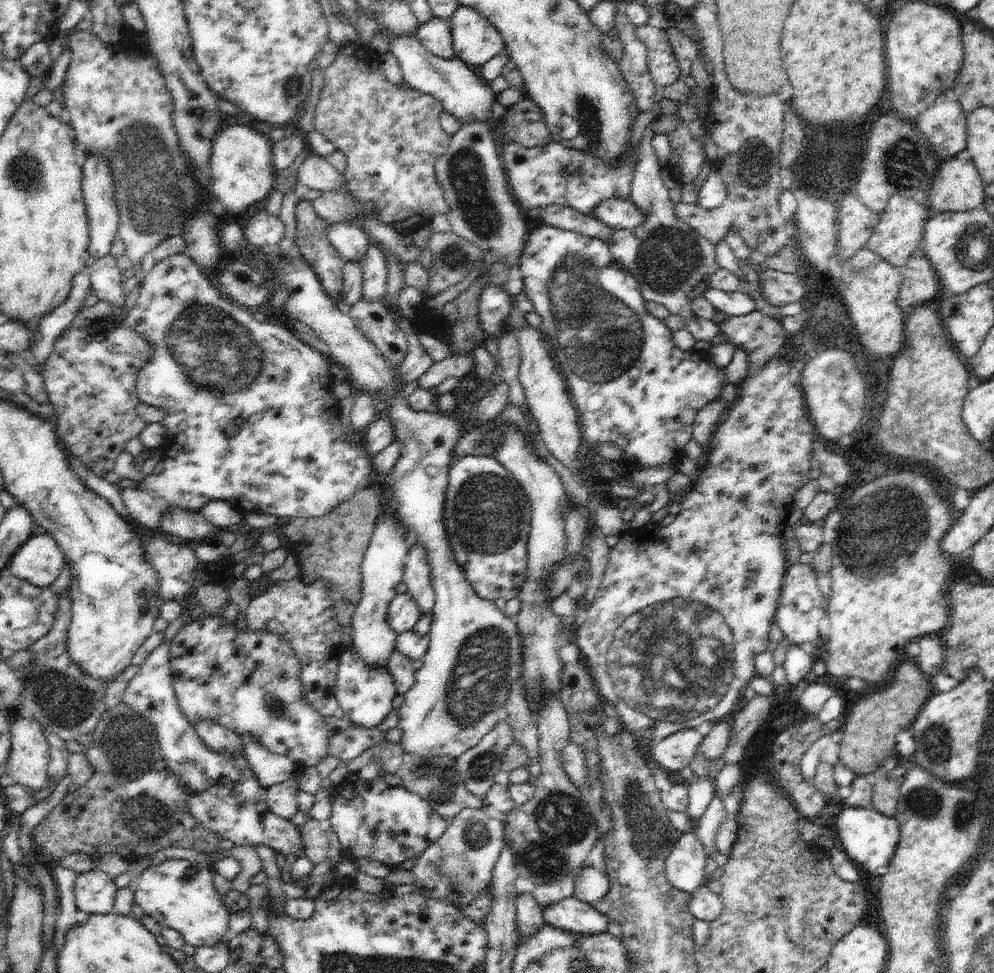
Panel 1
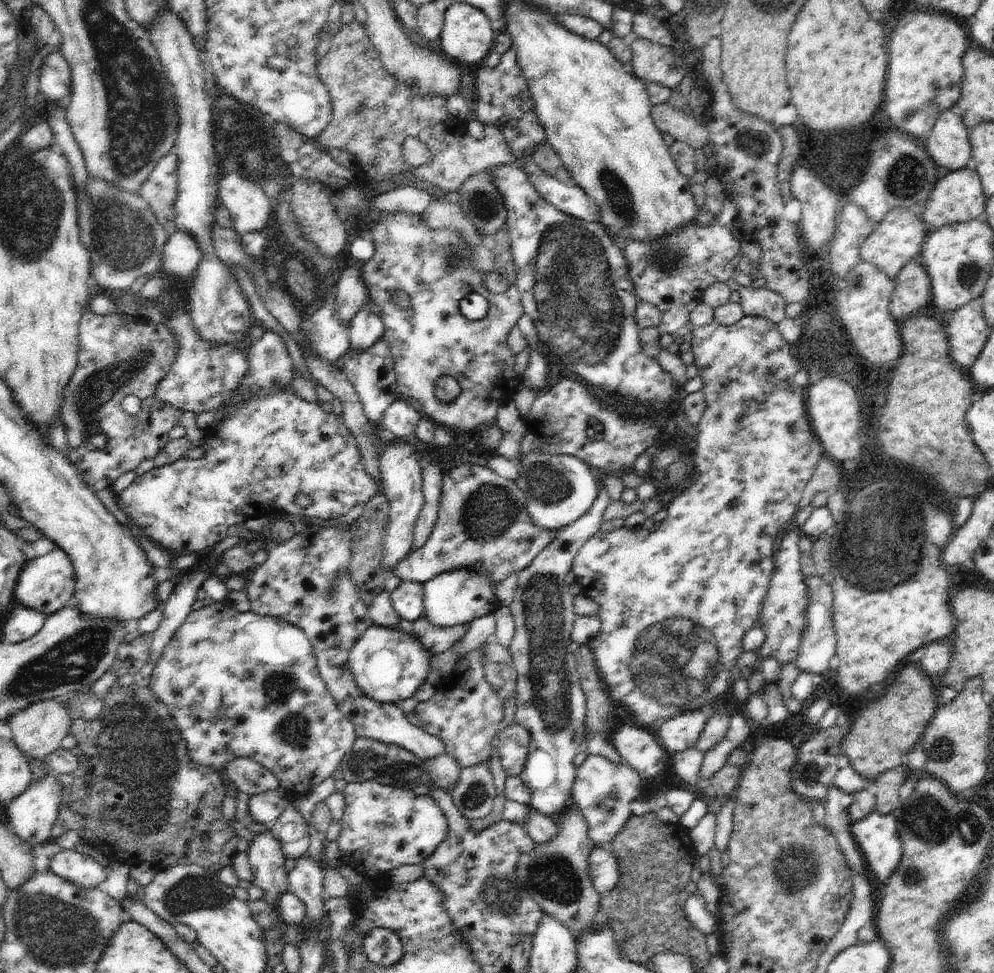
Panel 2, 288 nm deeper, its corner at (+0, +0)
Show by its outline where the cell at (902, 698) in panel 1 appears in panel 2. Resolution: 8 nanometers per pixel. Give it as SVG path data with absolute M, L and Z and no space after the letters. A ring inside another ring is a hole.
M909 664L895 676L887 692L865 706L857 720L851 722L849 732L841 740L839 756L845 756L849 766L861 778L875 780L879 774L893 770L903 762L903 756L907 756L919 742L937 708L939 702L931 688L931 676L917 664Z

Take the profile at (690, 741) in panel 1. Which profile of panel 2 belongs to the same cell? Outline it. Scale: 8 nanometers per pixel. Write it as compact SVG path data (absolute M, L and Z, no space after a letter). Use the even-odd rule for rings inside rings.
M705 706L701 710L693 712L681 712L679 716L673 716L657 726L655 738L661 744L661 748L669 754L681 754L695 746L699 740L699 734L703 732L707 720L713 716L713 708Z

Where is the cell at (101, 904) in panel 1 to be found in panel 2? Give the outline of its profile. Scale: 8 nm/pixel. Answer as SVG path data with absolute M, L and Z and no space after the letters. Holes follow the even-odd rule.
M63 850L51 860L51 872L73 882L81 890L95 890L109 878L111 868L103 868L91 856L75 850Z

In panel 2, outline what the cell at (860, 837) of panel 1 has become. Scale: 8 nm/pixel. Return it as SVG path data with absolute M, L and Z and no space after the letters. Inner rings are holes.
M873 810L863 820L853 822L849 826L849 832L851 832L857 848L861 850L861 854L865 858L865 868L871 870L875 874L875 878L879 878L883 882L889 880L889 876L895 872L897 864L901 862L901 854L903 854L903 844L901 844L899 832L897 832L897 818L893 814L883 816L883 814Z

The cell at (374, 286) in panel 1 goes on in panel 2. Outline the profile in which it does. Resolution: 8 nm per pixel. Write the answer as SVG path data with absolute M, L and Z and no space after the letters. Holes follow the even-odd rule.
M365 304L349 322L349 340L351 340L349 348L363 352L371 348L383 336L383 332L385 324L381 316L369 312L369 304Z

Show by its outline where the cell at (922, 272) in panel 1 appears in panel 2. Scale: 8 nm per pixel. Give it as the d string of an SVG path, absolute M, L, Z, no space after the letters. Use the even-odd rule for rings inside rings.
M917 256L909 260L905 268L901 268L901 272L895 276L895 292L889 302L889 312L897 322L903 322L931 302L931 280L925 264Z

